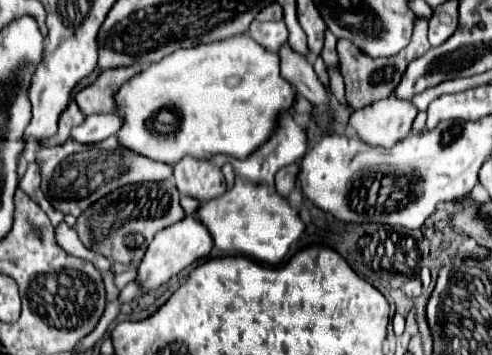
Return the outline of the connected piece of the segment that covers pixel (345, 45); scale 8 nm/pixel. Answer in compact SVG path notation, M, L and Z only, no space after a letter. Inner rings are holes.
M417 17L415 19L415 27L413 27L413 37L411 43L397 55L393 57L383 57L383 59L371 59L369 55L365 55L359 47L355 47L349 39L341 39L337 41L337 53L339 53L339 67L341 67L341 75L345 79L345 97L347 103L353 109L361 109L367 107L369 103L377 101L377 99L385 99L391 95L393 87L399 83L405 67L409 65L411 59L415 59L417 55L423 55L425 51L429 51L429 41L427 41L427 17Z

